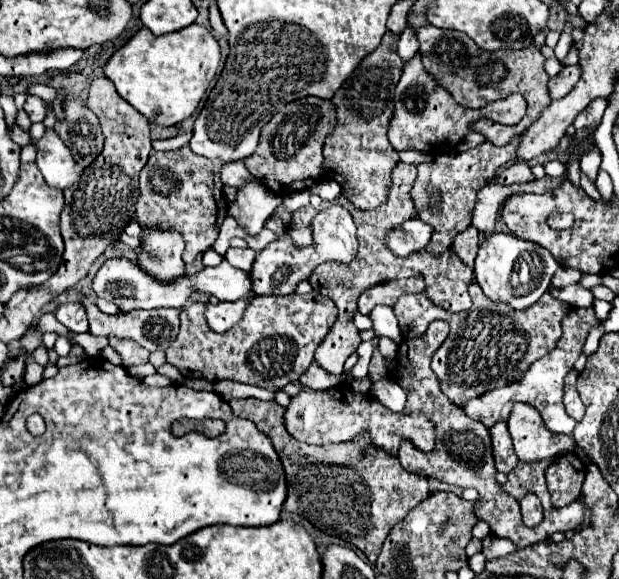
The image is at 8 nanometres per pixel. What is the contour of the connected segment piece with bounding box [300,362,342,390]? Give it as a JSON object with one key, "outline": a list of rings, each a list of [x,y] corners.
{"outline":[[[316,362],[310,364],[310,368],[300,376],[300,384],[314,388],[314,390],[328,390],[334,388],[338,382],[342,380],[342,376],[334,376],[326,370],[322,370],[322,366],[318,366]]]}

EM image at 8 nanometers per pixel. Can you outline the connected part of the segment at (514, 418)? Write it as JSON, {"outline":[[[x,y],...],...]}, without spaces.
{"outline":[[[514,404],[508,418],[508,430],[516,456],[522,462],[534,462],[550,456],[562,456],[574,450],[574,440],[566,434],[554,434],[544,424],[540,412],[530,404]]]}

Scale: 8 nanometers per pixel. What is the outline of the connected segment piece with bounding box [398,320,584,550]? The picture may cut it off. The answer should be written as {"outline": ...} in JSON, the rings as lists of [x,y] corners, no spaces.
{"outline":[[[434,320],[428,326],[424,336],[404,340],[398,348],[398,384],[406,390],[406,396],[408,396],[404,412],[420,410],[420,412],[428,414],[436,424],[436,446],[434,446],[434,450],[430,454],[424,454],[424,452],[416,450],[414,446],[402,446],[398,452],[400,464],[408,472],[420,470],[420,474],[426,478],[436,478],[440,482],[446,482],[446,484],[452,484],[458,488],[476,488],[480,494],[476,500],[476,506],[474,506],[476,518],[484,520],[496,538],[506,538],[506,540],[514,542],[518,550],[526,548],[530,544],[542,542],[542,540],[550,538],[550,534],[554,534],[554,532],[566,532],[566,530],[576,528],[584,516],[584,506],[580,502],[572,502],[570,506],[544,512],[544,520],[534,528],[524,526],[524,522],[520,518],[518,502],[514,498],[510,498],[510,494],[506,494],[500,488],[500,484],[496,482],[492,440],[490,440],[488,428],[482,422],[468,418],[460,406],[454,406],[442,394],[438,378],[430,370],[430,358],[432,358],[434,350],[446,340],[448,330],[450,330],[448,322]]]}

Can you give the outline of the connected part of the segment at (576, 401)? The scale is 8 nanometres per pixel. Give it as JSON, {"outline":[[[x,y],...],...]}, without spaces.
{"outline":[[[570,370],[570,374],[566,376],[566,386],[564,386],[564,406],[572,418],[580,420],[584,416],[584,404],[576,392],[576,378],[578,378],[578,372]]]}

